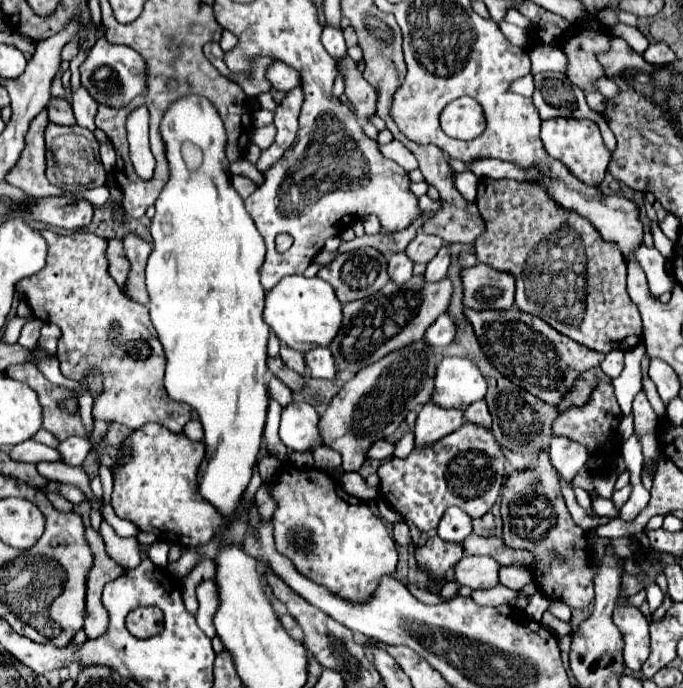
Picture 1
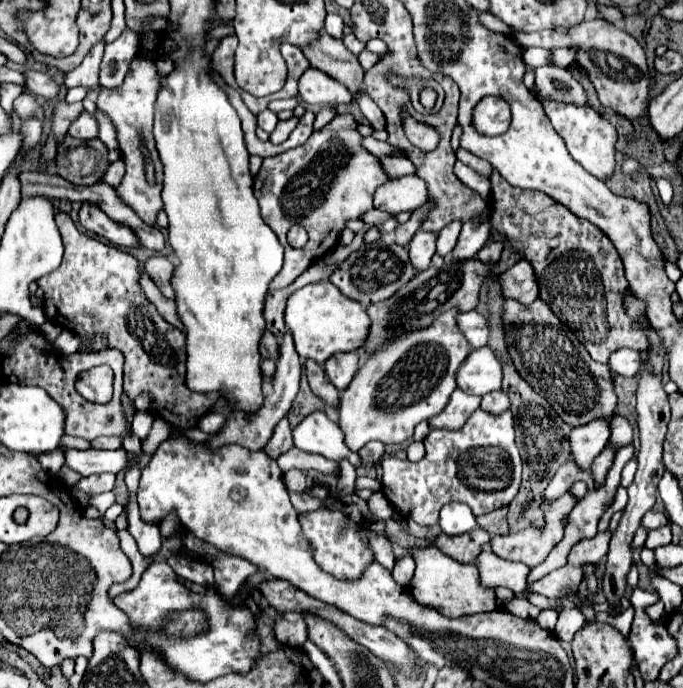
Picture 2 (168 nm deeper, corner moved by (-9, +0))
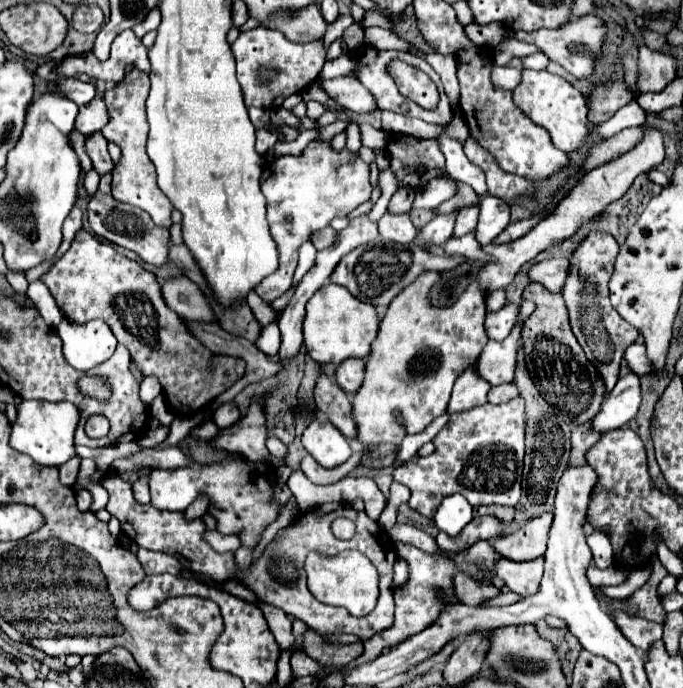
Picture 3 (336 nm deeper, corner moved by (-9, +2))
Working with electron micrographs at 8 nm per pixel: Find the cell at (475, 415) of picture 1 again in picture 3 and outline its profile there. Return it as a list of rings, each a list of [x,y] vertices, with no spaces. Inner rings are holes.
[[[507,383],[507,385],[497,385],[497,387],[491,387],[489,391],[489,403],[497,405],[497,403],[505,403],[505,401],[511,401],[515,399],[519,393],[517,393],[517,387],[513,383]]]

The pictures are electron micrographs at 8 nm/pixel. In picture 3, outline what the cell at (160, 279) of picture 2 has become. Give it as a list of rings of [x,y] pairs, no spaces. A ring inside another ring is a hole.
[[[185,275],[171,277],[161,283],[161,293],[169,309],[173,309],[183,319],[199,319],[209,321],[211,319],[211,307],[201,293],[199,285],[189,281]]]

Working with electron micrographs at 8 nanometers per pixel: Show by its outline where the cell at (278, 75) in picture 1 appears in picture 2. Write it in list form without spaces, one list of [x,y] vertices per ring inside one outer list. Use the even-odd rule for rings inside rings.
[[[309,69],[305,71],[305,75],[301,75],[301,83],[299,83],[299,95],[305,103],[309,105],[341,105],[341,103],[349,103],[353,99],[351,91],[341,85],[339,81],[331,79],[329,75],[325,75],[319,69]]]

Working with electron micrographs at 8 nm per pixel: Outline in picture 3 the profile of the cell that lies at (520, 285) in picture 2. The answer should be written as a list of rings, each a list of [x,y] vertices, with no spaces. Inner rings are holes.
[[[545,259],[531,265],[531,269],[527,271],[527,277],[529,281],[545,285],[545,289],[553,293],[559,293],[567,277],[567,265],[569,265],[567,259]]]

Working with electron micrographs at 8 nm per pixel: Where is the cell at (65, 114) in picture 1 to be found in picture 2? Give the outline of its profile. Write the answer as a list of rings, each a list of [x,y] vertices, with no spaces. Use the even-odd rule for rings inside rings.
[[[83,111],[81,119],[77,119],[77,123],[73,123],[73,127],[69,129],[69,135],[79,139],[79,141],[89,141],[89,139],[95,139],[99,135],[99,127],[97,127],[97,121],[91,113]]]

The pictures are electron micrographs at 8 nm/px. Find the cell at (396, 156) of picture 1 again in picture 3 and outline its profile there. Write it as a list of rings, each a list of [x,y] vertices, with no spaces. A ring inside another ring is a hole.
[[[355,123],[347,125],[347,147],[351,151],[359,151],[363,147],[363,143],[361,143],[361,131],[359,131],[359,125],[355,125]]]

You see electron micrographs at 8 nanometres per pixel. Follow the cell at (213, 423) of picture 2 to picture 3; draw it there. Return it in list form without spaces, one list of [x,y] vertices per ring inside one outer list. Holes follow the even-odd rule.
[[[225,403],[225,405],[221,405],[221,407],[213,413],[213,423],[215,423],[219,429],[223,429],[223,427],[233,425],[233,421],[237,421],[239,417],[241,417],[241,413],[239,413],[237,405],[235,405],[235,403]]]

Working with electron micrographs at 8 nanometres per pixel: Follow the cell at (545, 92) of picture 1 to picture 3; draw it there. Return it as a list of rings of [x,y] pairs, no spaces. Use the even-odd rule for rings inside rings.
[[[533,53],[533,55],[529,55],[529,57],[521,59],[521,61],[523,61],[523,65],[525,65],[527,69],[535,69],[535,71],[543,71],[543,69],[547,69],[547,65],[551,63],[549,57],[545,57],[543,53]]]

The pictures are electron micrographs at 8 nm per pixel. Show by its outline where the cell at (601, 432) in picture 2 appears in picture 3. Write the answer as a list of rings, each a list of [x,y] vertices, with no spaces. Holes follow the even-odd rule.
[[[629,373],[621,377],[617,385],[611,389],[611,393],[601,405],[601,411],[593,417],[591,429],[597,433],[607,433],[627,425],[635,417],[639,403],[639,377],[635,373]]]

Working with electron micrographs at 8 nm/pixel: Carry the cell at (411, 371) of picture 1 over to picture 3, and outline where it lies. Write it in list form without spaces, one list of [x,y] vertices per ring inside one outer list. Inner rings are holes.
[[[423,273],[413,285],[405,287],[387,309],[385,319],[381,321],[379,335],[371,345],[371,353],[365,357],[365,379],[359,391],[353,395],[353,421],[357,425],[357,443],[379,445],[393,443],[401,445],[405,435],[413,435],[423,431],[435,417],[447,411],[447,403],[451,397],[451,389],[455,379],[477,361],[481,349],[487,343],[487,335],[483,329],[485,319],[485,299],[479,291],[477,283],[471,283],[467,291],[447,309],[433,307],[427,293],[439,281],[437,273]],[[393,411],[401,411],[403,423],[397,423]]]

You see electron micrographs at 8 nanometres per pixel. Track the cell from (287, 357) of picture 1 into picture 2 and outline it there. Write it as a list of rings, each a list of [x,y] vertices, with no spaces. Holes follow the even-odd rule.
[[[307,361],[305,363],[305,373],[307,373],[309,387],[311,387],[313,395],[317,395],[327,407],[337,407],[339,405],[339,391],[327,379],[323,367],[313,363],[313,361]]]

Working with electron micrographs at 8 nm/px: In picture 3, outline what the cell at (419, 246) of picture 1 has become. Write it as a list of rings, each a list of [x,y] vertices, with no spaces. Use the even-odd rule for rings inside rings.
[[[467,207],[467,209],[459,209],[457,213],[457,221],[455,221],[455,229],[453,229],[453,237],[463,237],[467,233],[471,233],[477,225],[477,215],[479,215],[479,207]]]

